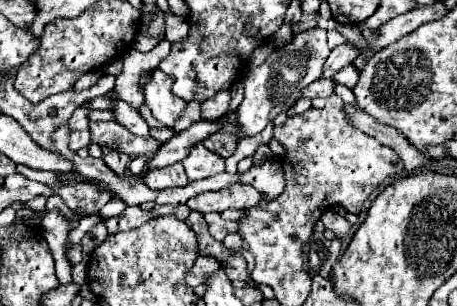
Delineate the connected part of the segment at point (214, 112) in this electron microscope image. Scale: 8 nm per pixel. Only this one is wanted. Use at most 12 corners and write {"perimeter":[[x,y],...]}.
{"perimeter":[[231,93],[219,95],[203,101],[203,119],[219,119],[229,109]]}

